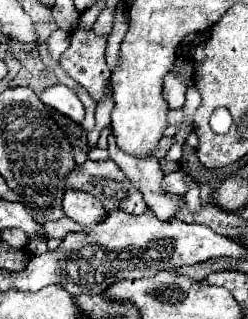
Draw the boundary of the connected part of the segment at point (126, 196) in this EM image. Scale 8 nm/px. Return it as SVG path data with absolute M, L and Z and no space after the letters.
M110 159L86 161L80 167L72 169L64 177L64 189L68 187L94 195L108 211L124 209L128 213L142 213L142 209L148 209L142 193L124 177L118 165Z

